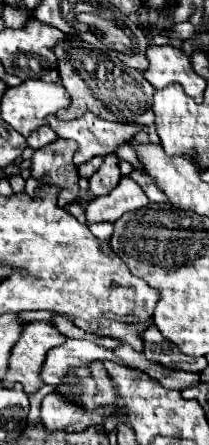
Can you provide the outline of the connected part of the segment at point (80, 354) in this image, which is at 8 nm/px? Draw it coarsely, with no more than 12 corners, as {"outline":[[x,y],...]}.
{"outline":[[67,340],[47,354],[43,380],[51,386],[93,362],[121,362],[89,340]]}

